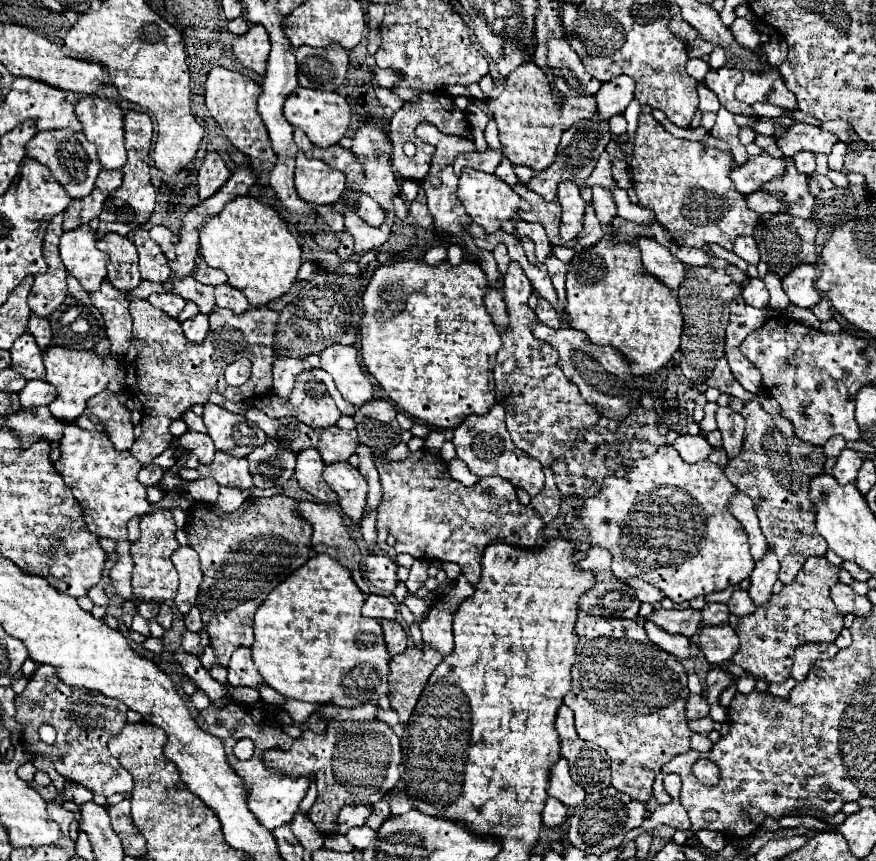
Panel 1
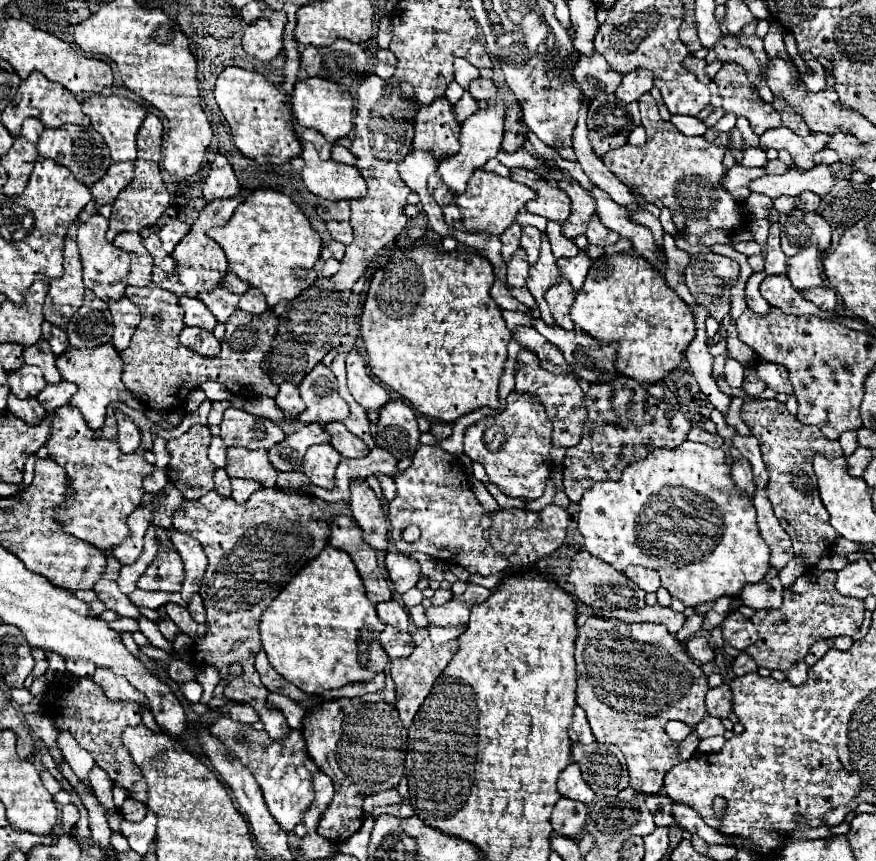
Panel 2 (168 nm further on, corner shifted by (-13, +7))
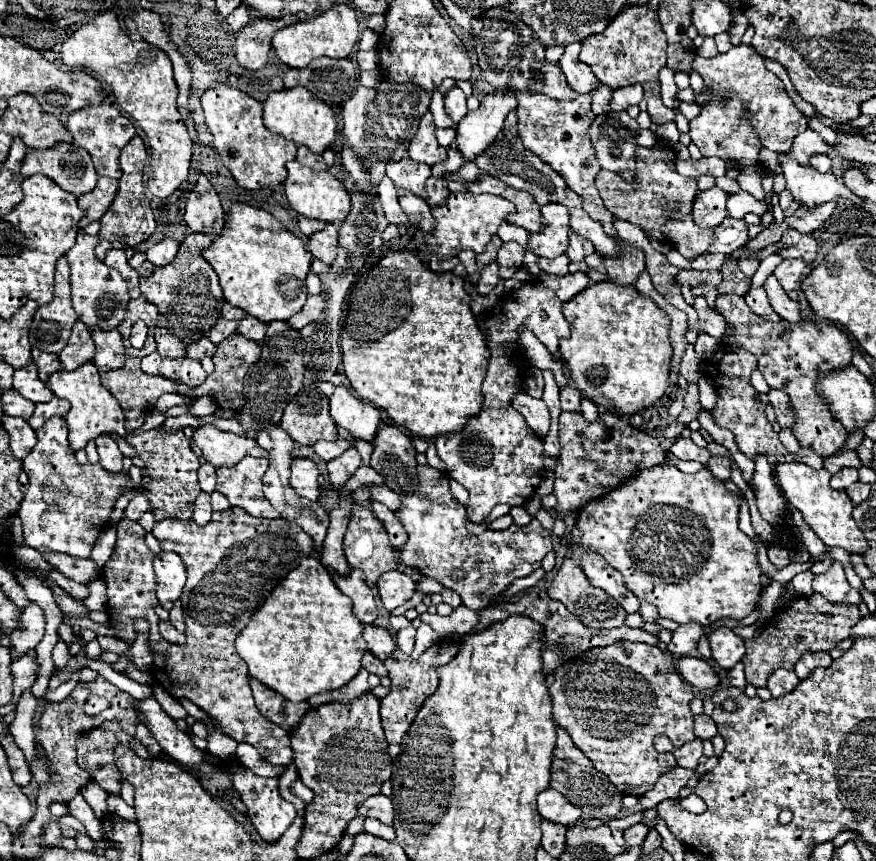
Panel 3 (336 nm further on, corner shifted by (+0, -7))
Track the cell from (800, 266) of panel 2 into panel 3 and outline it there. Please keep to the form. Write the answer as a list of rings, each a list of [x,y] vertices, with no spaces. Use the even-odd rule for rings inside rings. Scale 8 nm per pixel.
[[[783,259],[783,263],[775,269],[775,277],[781,283],[781,287],[785,289],[785,293],[795,301],[799,295],[799,283],[803,277],[803,269],[805,269],[805,261],[803,259]]]

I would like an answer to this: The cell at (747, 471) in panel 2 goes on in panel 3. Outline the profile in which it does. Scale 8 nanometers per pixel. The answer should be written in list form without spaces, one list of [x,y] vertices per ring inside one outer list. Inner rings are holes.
[[[719,455],[719,457],[711,457],[709,461],[707,461],[707,467],[711,469],[711,473],[717,477],[717,479],[729,479],[729,475],[731,475],[731,459],[729,457],[723,457],[723,455]]]

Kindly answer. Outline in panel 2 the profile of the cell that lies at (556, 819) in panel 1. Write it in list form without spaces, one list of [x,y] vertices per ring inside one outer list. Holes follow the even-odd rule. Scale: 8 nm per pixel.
[[[562,797],[552,811],[552,827],[556,833],[570,837],[578,835],[586,823],[588,807],[580,805],[580,801],[568,801],[568,797]]]

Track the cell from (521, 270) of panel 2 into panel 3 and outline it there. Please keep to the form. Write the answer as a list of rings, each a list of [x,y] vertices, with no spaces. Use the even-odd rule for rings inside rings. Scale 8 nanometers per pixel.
[[[489,263],[487,267],[483,267],[481,269],[481,277],[479,277],[479,281],[477,281],[477,293],[479,295],[487,295],[495,285],[497,285],[497,281],[499,281],[499,267],[497,267],[497,263]]]

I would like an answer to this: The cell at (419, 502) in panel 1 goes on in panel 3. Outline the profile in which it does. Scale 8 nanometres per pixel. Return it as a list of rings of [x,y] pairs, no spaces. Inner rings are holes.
[[[429,465],[417,467],[419,471],[419,487],[411,497],[403,497],[403,507],[395,513],[403,523],[409,541],[401,551],[397,551],[397,559],[405,565],[419,569],[421,575],[427,575],[439,581],[443,587],[461,595],[463,605],[469,609],[485,609],[495,597],[499,597],[515,579],[531,575],[541,567],[543,557],[553,551],[551,533],[537,519],[533,519],[525,527],[513,527],[505,531],[505,539],[501,539],[499,531],[485,531],[481,535],[471,535],[465,527],[465,511],[463,505],[451,495],[449,475],[437,471]],[[465,569],[465,579],[453,581],[451,571]]]

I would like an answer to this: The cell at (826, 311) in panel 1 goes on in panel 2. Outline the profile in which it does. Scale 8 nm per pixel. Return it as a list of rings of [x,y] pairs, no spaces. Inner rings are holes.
[[[820,287],[820,289],[808,289],[806,293],[804,293],[804,297],[808,299],[808,301],[812,301],[814,305],[818,305],[820,309],[836,309],[836,293],[832,291],[832,289],[828,289],[828,287]]]

